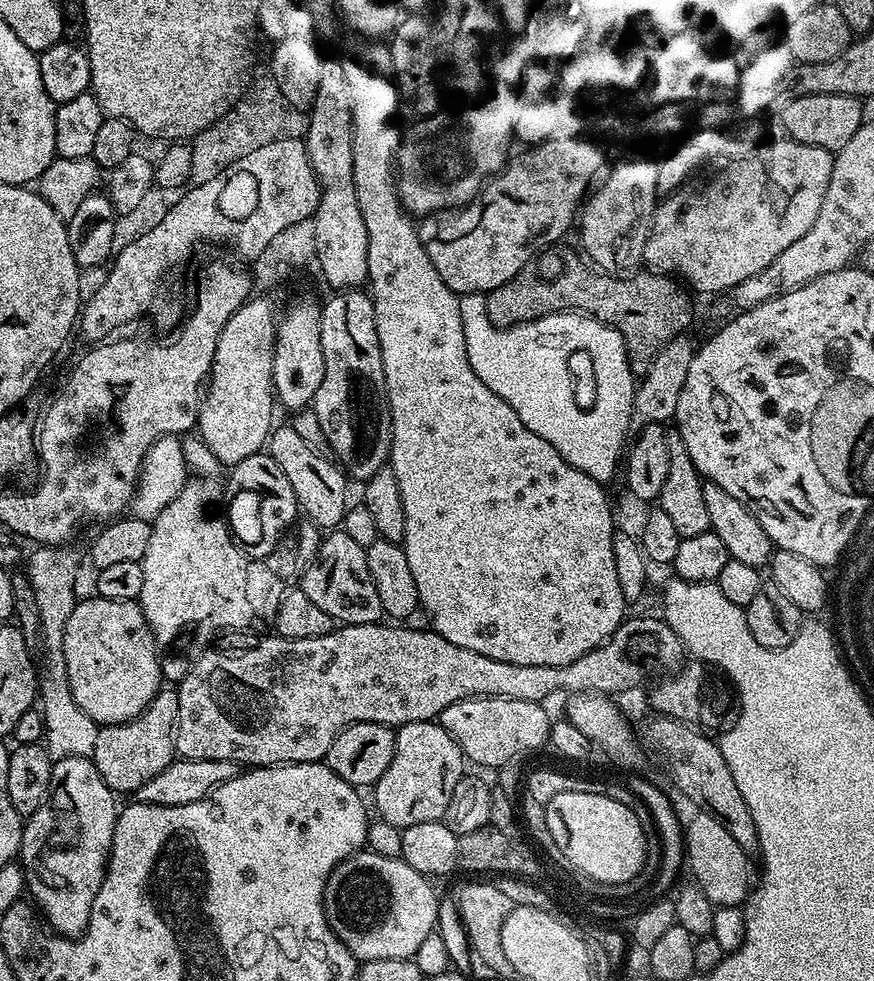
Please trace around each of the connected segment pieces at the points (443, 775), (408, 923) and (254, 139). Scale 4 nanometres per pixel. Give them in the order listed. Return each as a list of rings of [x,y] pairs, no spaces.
[[[431,720],[399,725],[395,733],[394,758],[374,785],[379,819],[401,830],[418,822],[443,821],[450,794],[454,794],[454,786],[466,772],[464,751],[440,723]]]
[[[361,850],[353,856],[347,856],[332,871],[328,888],[324,892],[324,913],[328,915],[332,932],[357,961],[406,960],[415,957],[426,936],[437,927],[436,892],[432,889],[432,884],[433,881],[429,877],[414,870],[414,866],[410,866],[399,856],[386,858],[371,850]]]
[[[276,79],[260,80],[252,92],[248,92],[248,100],[240,104],[240,112],[236,112],[236,120],[228,120],[220,132],[212,128],[212,132],[204,132],[204,136],[196,136],[200,144],[190,144],[192,149],[192,175],[196,184],[210,182],[210,178],[219,176],[234,162],[246,158],[246,154],[258,150],[258,146],[266,146],[275,140],[299,140],[308,131],[308,122],[303,111],[292,108],[278,90]]]

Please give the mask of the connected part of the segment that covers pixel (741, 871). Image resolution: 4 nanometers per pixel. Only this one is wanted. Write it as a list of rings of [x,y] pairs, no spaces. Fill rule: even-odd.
[[[700,810],[692,821],[687,822],[683,829],[683,843],[686,845],[686,864],[692,867],[691,879],[697,888],[701,888],[706,894],[706,898],[710,898],[710,902],[714,906],[734,907],[740,906],[747,901],[750,895],[750,880],[748,884],[748,860],[749,853],[742,850],[742,846],[738,846],[738,842],[734,842],[734,838],[730,838],[730,834],[726,834],[726,830],[722,826],[722,822],[718,822],[713,816],[707,812]]]

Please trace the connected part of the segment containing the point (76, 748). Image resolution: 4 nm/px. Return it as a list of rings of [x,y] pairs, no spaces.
[[[40,546],[35,549],[36,553],[28,560],[28,569],[26,575],[32,589],[36,592],[38,602],[38,618],[40,619],[40,639],[38,641],[39,647],[44,647],[44,661],[39,661],[38,664],[38,704],[44,714],[44,739],[43,743],[46,745],[49,756],[59,758],[61,756],[86,756],[92,757],[94,754],[94,742],[98,739],[101,725],[94,722],[94,718],[90,718],[90,714],[86,714],[86,710],[82,710],[82,706],[78,706],[78,702],[74,702],[74,694],[70,694],[70,686],[68,685],[68,675],[66,674],[66,658],[64,657],[64,627],[70,618],[70,614],[74,610],[74,606],[78,603],[78,595],[76,596],[76,571],[80,568],[80,556],[72,549],[72,546]]]

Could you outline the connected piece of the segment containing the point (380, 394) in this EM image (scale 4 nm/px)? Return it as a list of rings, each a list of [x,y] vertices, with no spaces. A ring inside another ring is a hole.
[[[364,290],[337,291],[328,301],[323,301],[320,321],[322,322],[325,378],[318,387],[310,408],[311,411],[316,412],[318,424],[322,426],[322,432],[331,448],[331,455],[335,457],[340,467],[353,481],[366,482],[379,468],[389,463],[392,451],[392,415],[382,370],[382,350],[378,346],[378,330],[372,297]]]

